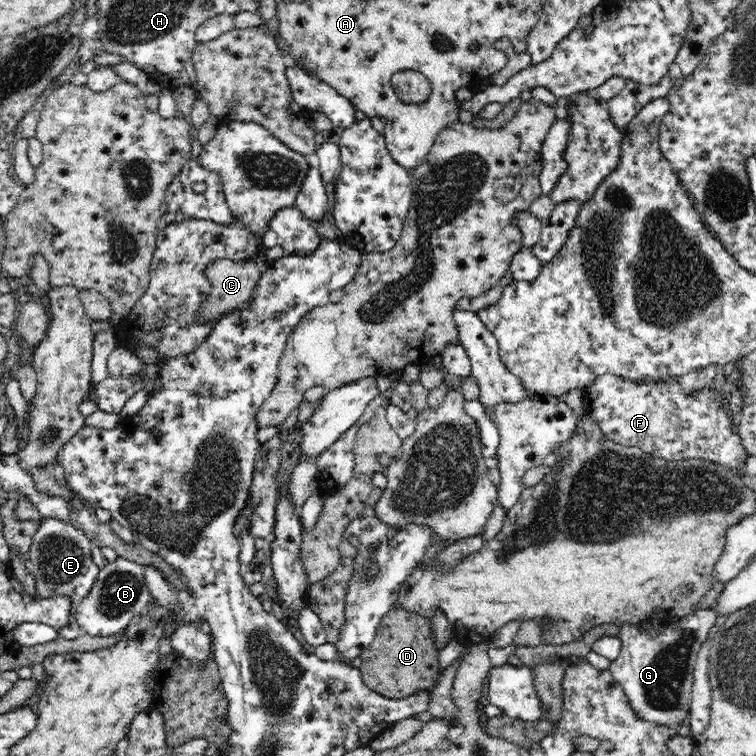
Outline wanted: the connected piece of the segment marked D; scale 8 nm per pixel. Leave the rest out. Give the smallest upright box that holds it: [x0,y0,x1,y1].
[361,602,441,699]

